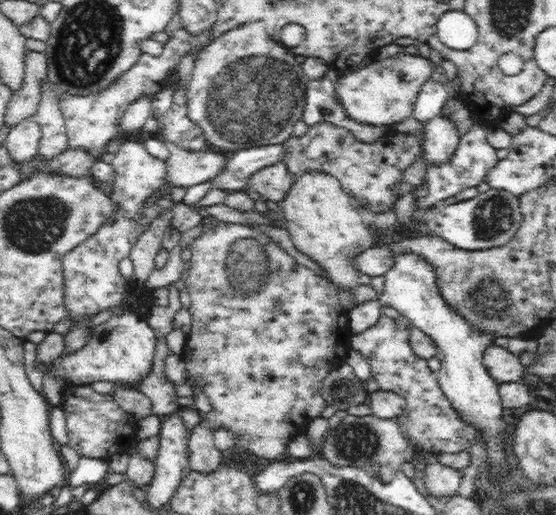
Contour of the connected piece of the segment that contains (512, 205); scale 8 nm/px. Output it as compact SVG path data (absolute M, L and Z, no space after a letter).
M490 188L471 199L449 204L441 207L439 211L425 215L424 222L428 228L428 235L443 238L444 241L462 250L477 251L507 245L522 225L522 214L518 196Z

